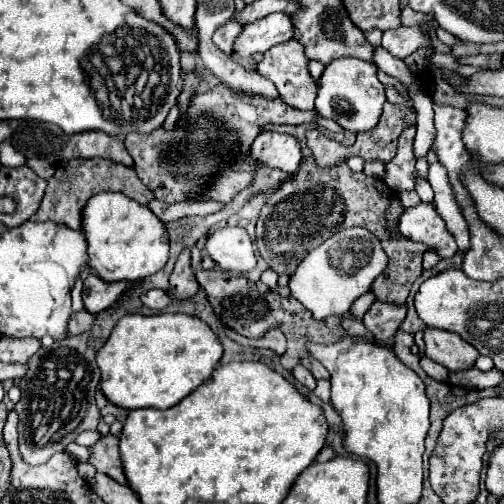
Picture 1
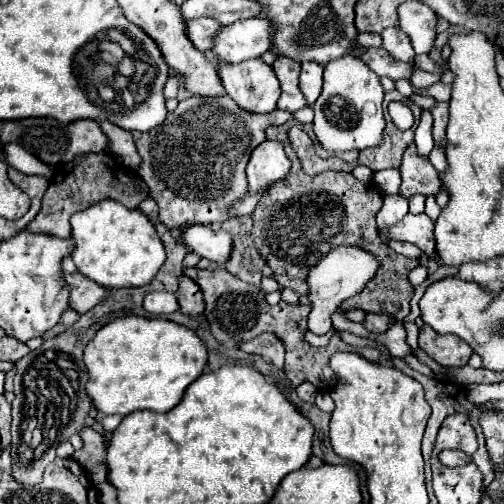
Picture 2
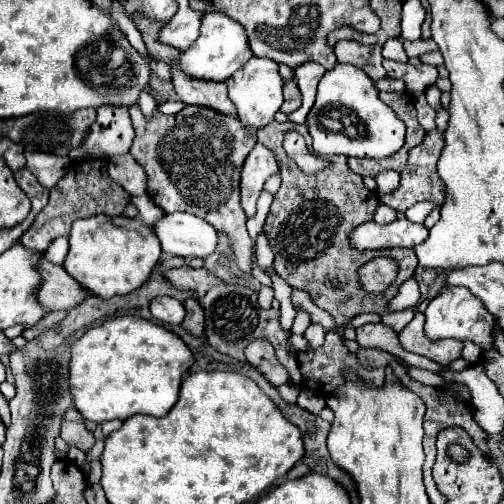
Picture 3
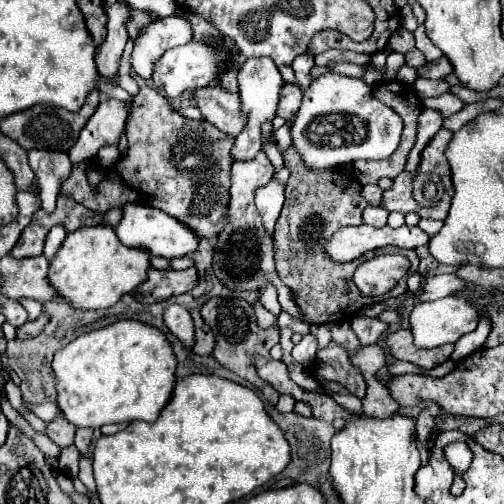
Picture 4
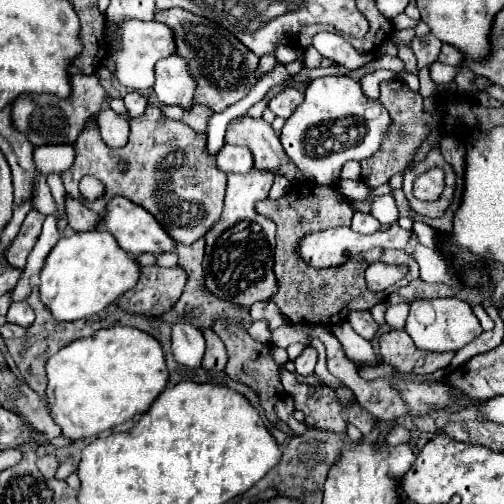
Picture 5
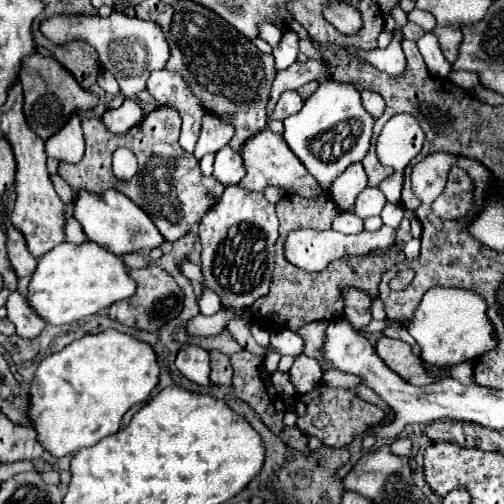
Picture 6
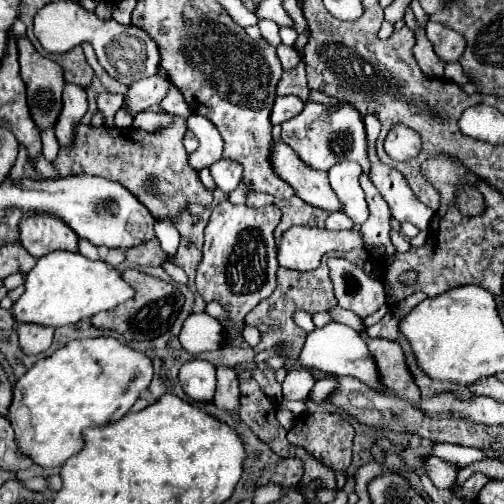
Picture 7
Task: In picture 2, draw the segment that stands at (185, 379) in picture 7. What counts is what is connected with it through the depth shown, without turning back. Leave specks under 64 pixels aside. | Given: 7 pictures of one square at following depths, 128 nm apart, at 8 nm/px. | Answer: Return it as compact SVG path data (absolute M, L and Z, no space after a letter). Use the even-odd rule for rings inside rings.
M150 292L144 298L144 310L152 316L164 316L178 310L178 300L172 292Z

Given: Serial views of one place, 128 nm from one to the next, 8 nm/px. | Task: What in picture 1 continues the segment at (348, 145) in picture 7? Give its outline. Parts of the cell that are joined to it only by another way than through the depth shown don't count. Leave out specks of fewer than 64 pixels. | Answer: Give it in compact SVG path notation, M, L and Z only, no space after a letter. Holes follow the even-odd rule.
M338 58L332 60L320 78L318 98L316 98L316 112L322 118L332 118L340 126L350 132L372 130L382 114L382 106L386 102L384 86L376 76L376 64L358 60L358 58Z

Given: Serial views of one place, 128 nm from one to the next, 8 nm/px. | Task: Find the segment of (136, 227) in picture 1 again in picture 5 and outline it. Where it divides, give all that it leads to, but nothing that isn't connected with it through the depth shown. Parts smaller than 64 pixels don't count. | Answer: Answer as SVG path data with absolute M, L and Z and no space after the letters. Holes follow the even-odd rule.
M90 230L90 232L74 232L70 238L64 236L58 240L58 244L50 250L44 268L40 272L40 298L42 302L52 310L56 320L78 320L92 314L102 312L108 304L116 302L116 298L136 286L140 278L140 264L134 256L124 252L112 234L106 230Z

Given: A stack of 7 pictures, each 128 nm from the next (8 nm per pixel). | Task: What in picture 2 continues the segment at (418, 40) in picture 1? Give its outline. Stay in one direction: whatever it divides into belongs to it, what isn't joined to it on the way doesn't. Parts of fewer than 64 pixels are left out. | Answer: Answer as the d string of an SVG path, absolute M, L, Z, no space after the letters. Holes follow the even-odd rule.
M392 28L392 34L382 34L382 40L384 40L384 48L388 50L388 54L392 58L412 64L412 60L414 60L412 42L410 42L410 38L402 30Z

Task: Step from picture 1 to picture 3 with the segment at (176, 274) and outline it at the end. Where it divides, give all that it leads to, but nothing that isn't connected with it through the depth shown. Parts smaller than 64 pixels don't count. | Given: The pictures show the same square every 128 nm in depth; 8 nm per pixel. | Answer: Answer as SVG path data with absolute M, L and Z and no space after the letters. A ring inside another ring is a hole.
M188 298L184 302L184 308L186 308L186 318L182 322L182 326L192 332L194 336L202 336L202 330L204 330L204 310L200 308L198 300L196 298Z

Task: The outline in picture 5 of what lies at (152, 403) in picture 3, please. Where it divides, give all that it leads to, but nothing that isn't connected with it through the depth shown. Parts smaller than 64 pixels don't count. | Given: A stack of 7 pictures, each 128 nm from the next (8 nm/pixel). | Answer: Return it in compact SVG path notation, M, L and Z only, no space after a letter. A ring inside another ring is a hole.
M112 326L106 330L98 330L88 338L74 340L72 344L64 346L60 352L48 358L46 374L48 374L46 394L52 418L62 428L64 436L72 440L98 436L126 420L146 414L152 402L168 384L168 368L164 362L162 344L148 332L140 332L138 328L130 326Z

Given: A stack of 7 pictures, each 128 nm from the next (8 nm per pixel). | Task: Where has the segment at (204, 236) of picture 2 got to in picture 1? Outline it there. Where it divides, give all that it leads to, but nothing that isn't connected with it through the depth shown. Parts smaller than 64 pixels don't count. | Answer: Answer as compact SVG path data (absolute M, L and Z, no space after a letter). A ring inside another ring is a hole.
M226 226L216 230L208 238L206 250L222 270L246 274L256 266L254 242L244 228Z

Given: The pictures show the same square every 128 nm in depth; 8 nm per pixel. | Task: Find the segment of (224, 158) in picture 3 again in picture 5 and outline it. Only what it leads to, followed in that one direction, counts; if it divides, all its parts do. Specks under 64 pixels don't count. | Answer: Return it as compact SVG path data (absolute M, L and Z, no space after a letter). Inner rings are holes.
M146 106L144 114L130 122L128 144L120 150L108 148L92 120L86 124L84 134L76 140L76 160L68 172L64 172L66 194L80 200L86 208L104 214L108 200L124 196L136 204L142 204L156 220L168 230L180 244L192 244L202 238L218 220L222 212L222 200L226 190L226 174L216 166L216 154L208 154L206 134L192 130L190 126L166 118L158 106ZM120 162L126 162L126 170L120 170ZM82 176L96 176L106 192L100 200L88 202L78 192Z

